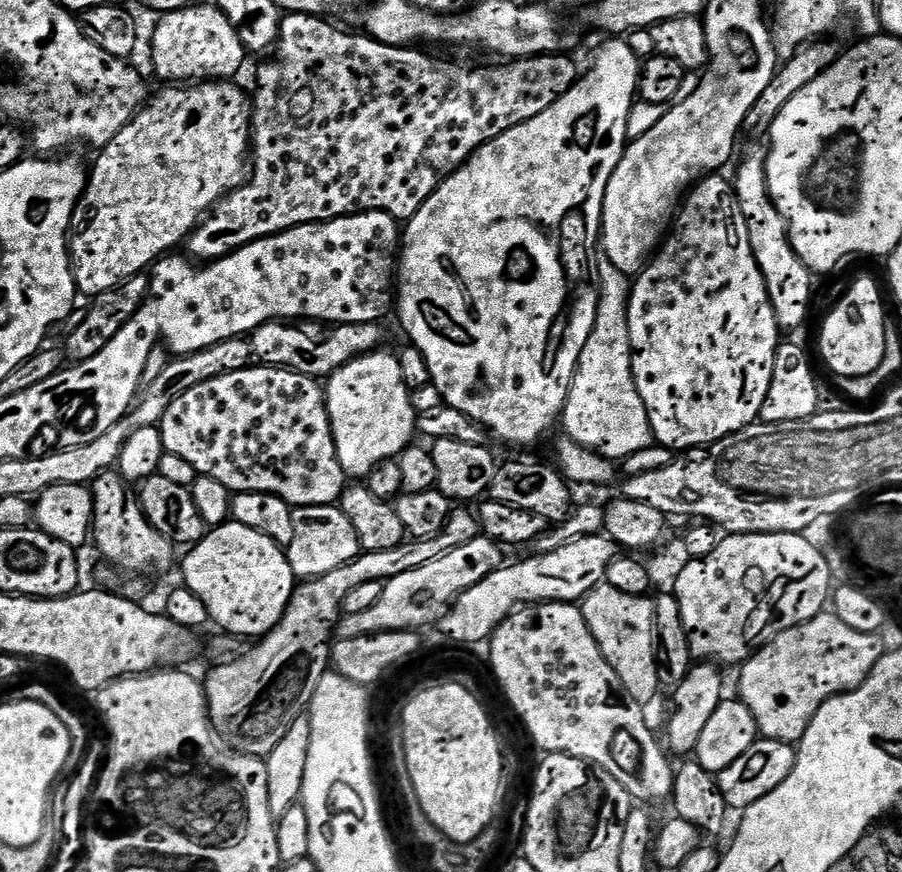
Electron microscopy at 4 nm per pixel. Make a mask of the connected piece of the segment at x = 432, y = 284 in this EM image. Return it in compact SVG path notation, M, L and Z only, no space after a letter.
M608 38L608 41L601 46L596 52L596 57L592 60L592 69L588 73L581 75L577 79L576 84L570 90L566 90L566 94L562 94L562 98L558 98L558 102L554 102L554 106L550 106L550 110L542 110L542 114L538 114L538 118L530 118L526 122L522 122L518 126L514 126L510 130L506 130L496 140L486 142L474 153L468 157L468 160L462 167L451 172L446 179L434 190L434 194L430 194L430 198L424 203L411 220L407 221L406 227L402 232L402 259L398 264L398 286L400 282L400 292L398 288L398 310L400 306L400 324L404 327L404 332L409 336L411 347L416 348L422 354L422 358L426 358L426 362L430 366L430 374L432 375L432 385L444 395L444 404L449 408L458 410L462 414L466 414L475 424L487 430L493 437L496 436L500 440L505 440L508 444L536 444L554 425L561 419L561 412L564 403L567 401L567 394L571 388L572 379L575 376L576 368L579 366L579 355L582 354L586 340L590 338L591 331L594 330L596 308L599 306L599 294L597 292L598 285L594 279L594 265L596 263L596 251L602 240L602 221L604 219L604 195L606 194L606 186L610 182L610 178L614 174L614 170L618 166L618 162L622 158L626 145L629 143L627 136L627 120L630 118L632 105L638 100L638 85L640 83L640 66L641 57L636 57L636 52L628 44L623 44L623 39Z

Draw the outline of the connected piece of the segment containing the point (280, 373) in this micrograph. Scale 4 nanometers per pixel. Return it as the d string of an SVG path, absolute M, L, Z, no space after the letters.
M249 366L237 372L222 374L218 378L210 378L206 382L194 386L194 390L186 390L186 394L174 398L174 402L170 402L170 408L166 410L166 414L160 419L158 427L162 434L165 452L178 454L178 458L186 458L186 462L190 462L190 466L194 466L197 474L209 476L216 479L217 482L222 482L222 486L226 486L234 494L237 492L274 494L295 507L314 506L319 509L321 506L335 505L339 501L341 494L344 493L346 487L346 481L344 481L345 461L338 454L336 443L334 442L332 423L328 417L328 401L325 389L319 379L304 376L300 372L291 372L288 368Z

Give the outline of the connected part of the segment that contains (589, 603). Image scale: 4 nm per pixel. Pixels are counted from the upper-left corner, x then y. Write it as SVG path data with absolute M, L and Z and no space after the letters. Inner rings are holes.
M605 582L584 597L582 611L586 626L590 626L590 634L594 634L594 642L598 642L606 662L614 666L614 674L622 678L622 686L626 686L630 698L642 706L648 706L656 692L661 691L656 669L655 603L648 596L622 594L622 590L614 590L614 586Z

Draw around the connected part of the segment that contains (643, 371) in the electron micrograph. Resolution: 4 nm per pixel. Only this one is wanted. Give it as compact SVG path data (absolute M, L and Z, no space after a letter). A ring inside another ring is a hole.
M709 174L699 181L683 197L674 223L661 243L658 251L651 257L650 263L631 285L628 298L629 342L632 344L633 380L637 392L641 395L649 415L650 426L655 443L661 448L670 448L673 453L684 454L689 450L700 450L709 444L717 444L722 438L740 432L748 425L757 423L762 402L766 402L766 394L770 390L770 382L774 374L774 358L782 343L782 329L776 320L774 306L768 297L766 282L762 278L762 270L758 270L758 262L754 258L754 250L750 250L750 234L746 230L746 218L742 218L742 210L738 206L736 189L731 183L723 180L723 175Z

